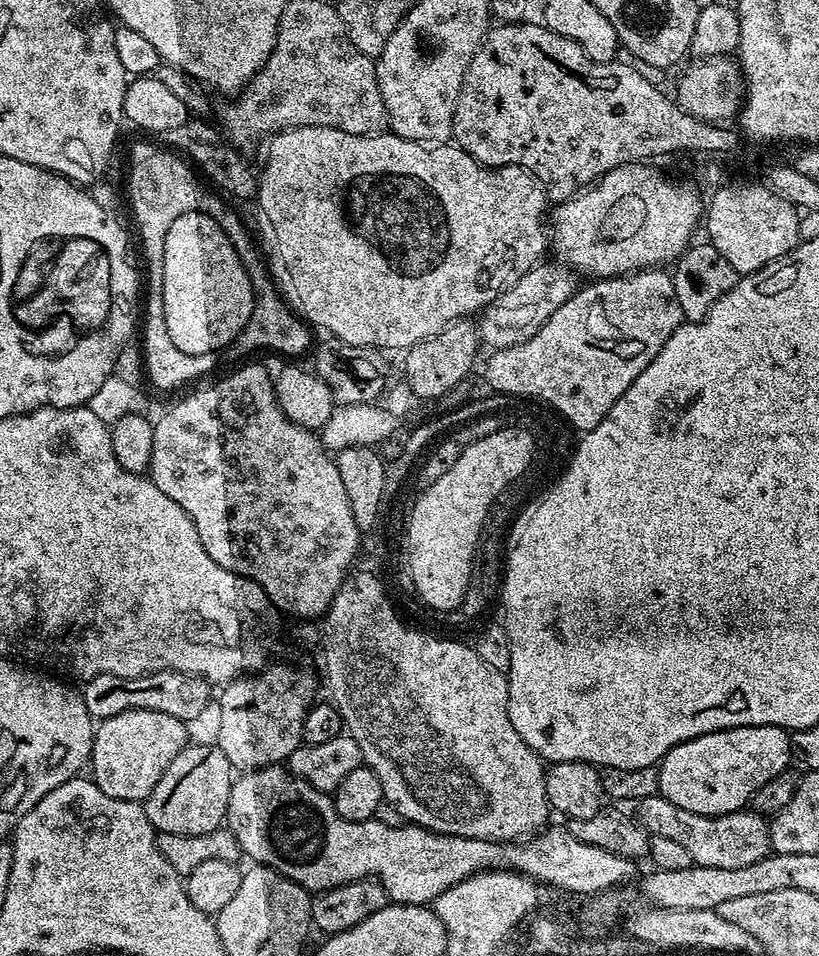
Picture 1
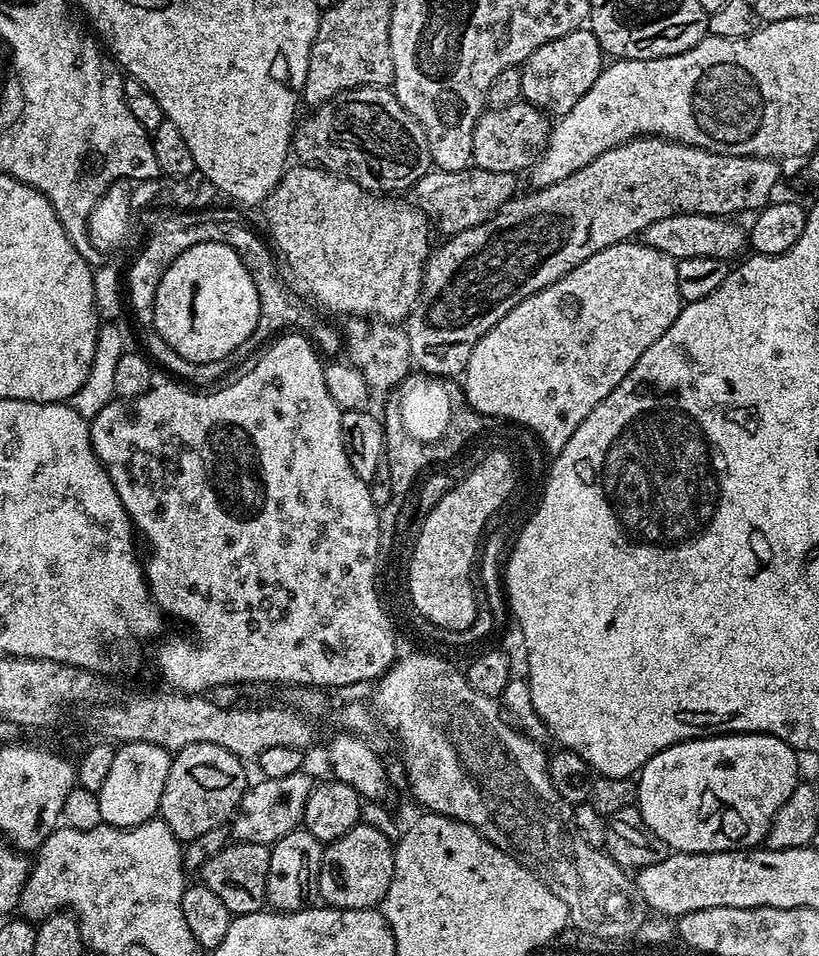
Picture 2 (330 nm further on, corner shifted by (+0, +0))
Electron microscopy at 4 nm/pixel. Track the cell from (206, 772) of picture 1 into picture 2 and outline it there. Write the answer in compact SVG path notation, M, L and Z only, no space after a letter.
M195 744L180 749L172 757L170 774L166 778L166 790L162 790L159 819L170 826L177 840L187 842L214 830L219 824L228 824L240 805L242 794L250 787L250 779L244 773L245 761L213 744Z

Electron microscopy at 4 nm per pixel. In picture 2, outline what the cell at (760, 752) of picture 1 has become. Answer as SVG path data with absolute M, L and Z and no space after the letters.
M758 732L717 734L705 736L699 740L684 740L680 744L654 754L654 758L650 758L650 762L646 762L640 769L636 780L635 807L639 808L642 818L646 818L646 826L650 826L650 830L654 830L654 834L658 834L658 838L662 838L662 842L666 842L669 849L678 852L739 852L755 848L765 843L774 814L778 814L782 802L786 802L786 798L794 794L796 785L801 783L800 764L796 761L796 756L798 757L797 749L791 748L786 742Z

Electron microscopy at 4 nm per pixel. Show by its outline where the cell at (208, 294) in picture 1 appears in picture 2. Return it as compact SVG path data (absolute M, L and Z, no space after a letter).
M207 240L178 254L170 270L162 274L151 327L191 364L218 364L226 354L243 349L259 317L258 290L254 290L242 258L230 246Z

